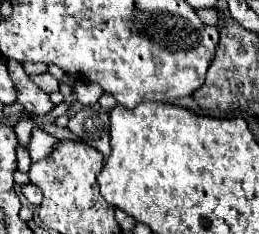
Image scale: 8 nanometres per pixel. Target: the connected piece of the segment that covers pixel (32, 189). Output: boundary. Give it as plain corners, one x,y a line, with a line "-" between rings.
25,184
25,186
23,186
23,194
25,194
25,198
27,198
31,204
35,204
35,206
39,206
41,200
43,200
43,192
41,192
37,186
33,186
33,184

